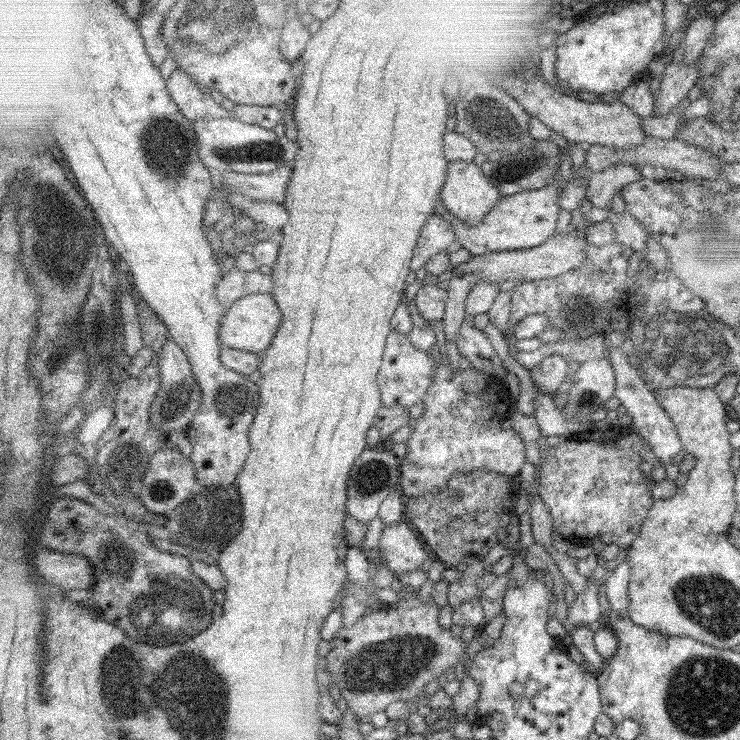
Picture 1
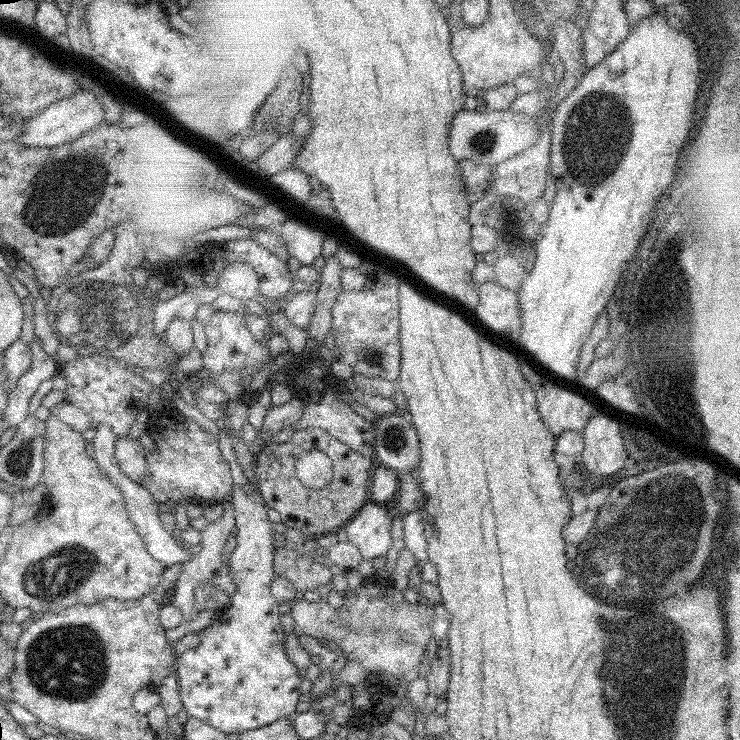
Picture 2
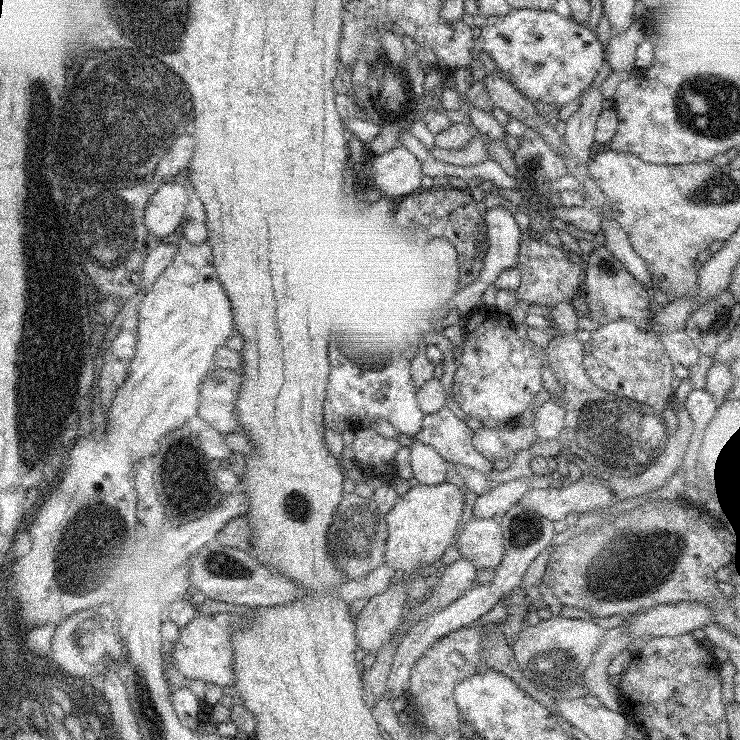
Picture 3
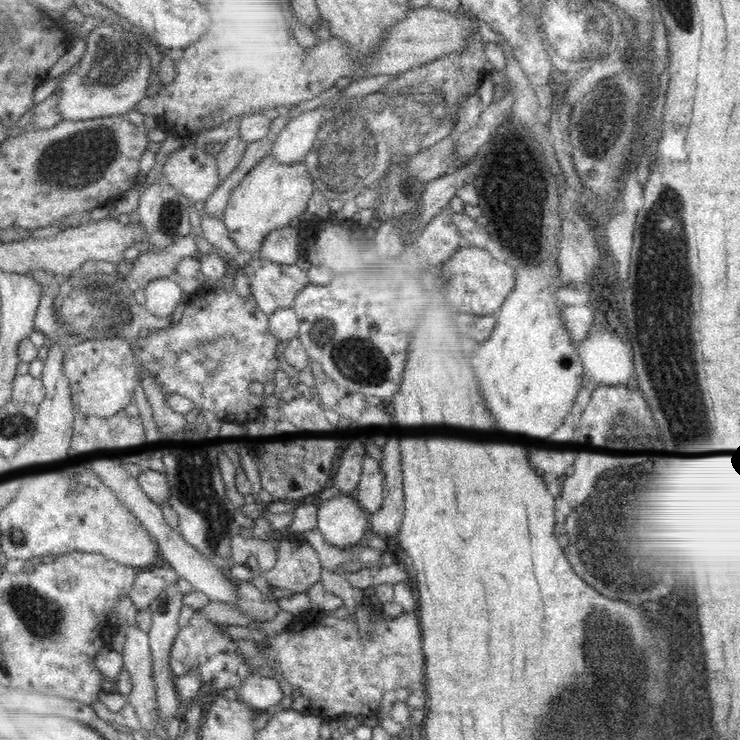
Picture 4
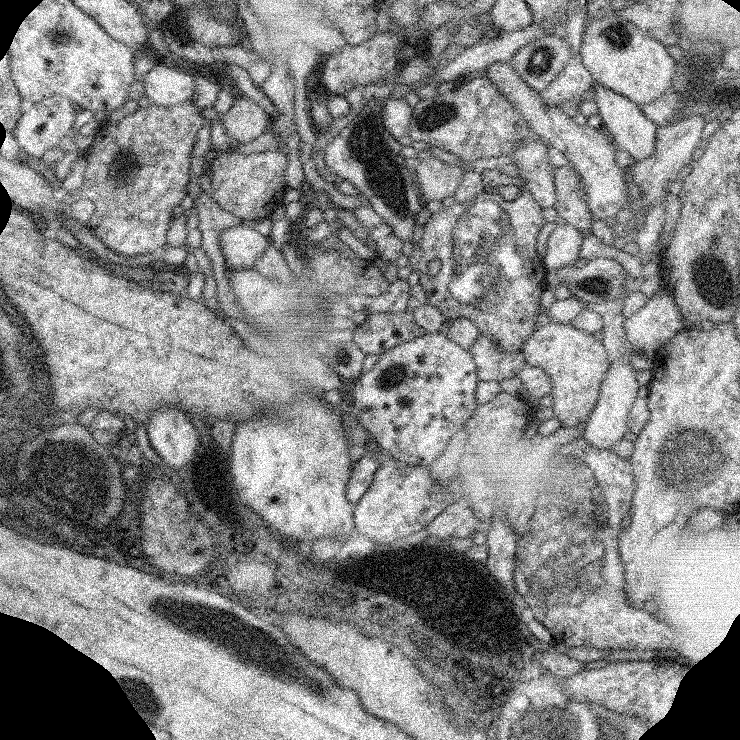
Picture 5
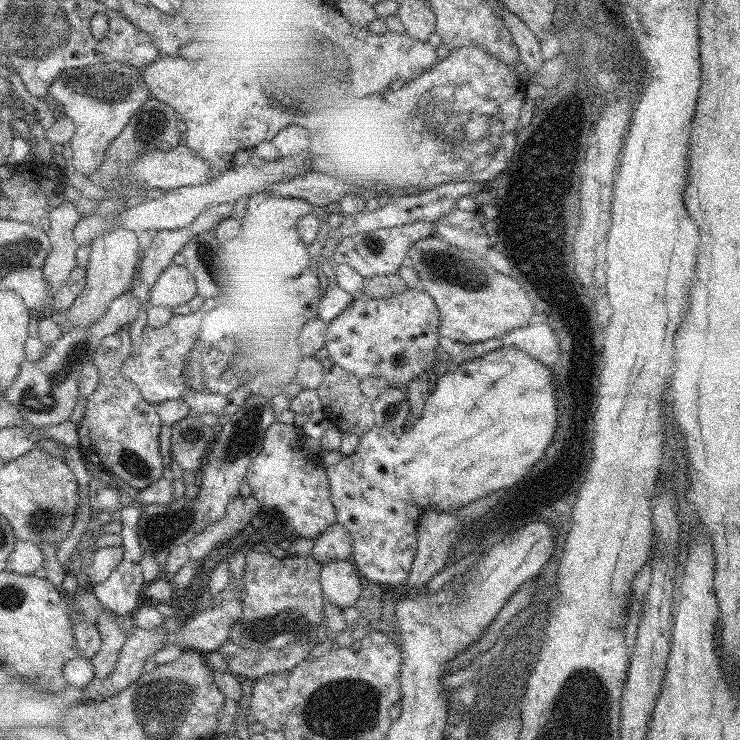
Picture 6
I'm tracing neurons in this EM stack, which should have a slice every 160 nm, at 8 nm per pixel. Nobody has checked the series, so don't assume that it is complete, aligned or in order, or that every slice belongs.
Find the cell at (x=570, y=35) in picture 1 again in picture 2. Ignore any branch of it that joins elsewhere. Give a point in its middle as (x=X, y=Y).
(x=130, y=30)

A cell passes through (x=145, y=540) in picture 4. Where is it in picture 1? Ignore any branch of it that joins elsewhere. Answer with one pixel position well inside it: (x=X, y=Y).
(x=686, y=580)

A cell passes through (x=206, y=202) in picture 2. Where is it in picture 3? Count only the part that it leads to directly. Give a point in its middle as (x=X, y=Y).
(x=554, y=504)

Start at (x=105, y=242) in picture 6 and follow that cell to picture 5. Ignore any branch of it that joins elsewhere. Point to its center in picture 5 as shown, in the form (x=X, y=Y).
(x=591, y=154)

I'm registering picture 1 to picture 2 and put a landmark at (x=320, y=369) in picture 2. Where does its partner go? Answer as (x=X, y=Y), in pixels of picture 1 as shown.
(x=456, y=406)

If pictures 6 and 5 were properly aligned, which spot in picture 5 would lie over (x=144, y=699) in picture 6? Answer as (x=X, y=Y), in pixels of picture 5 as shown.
(x=227, y=7)

